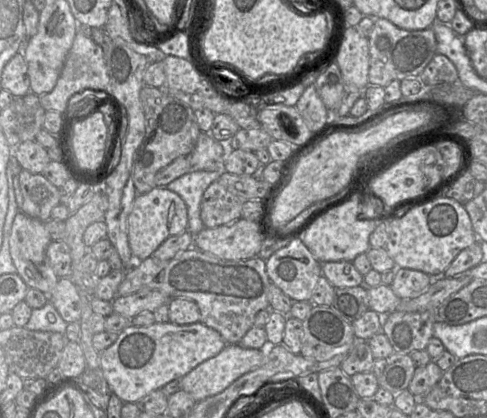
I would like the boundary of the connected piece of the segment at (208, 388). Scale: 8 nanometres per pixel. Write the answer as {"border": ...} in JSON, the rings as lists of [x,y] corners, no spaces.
{"border":[[[227,344],[216,356],[197,365],[180,379],[180,389],[189,393],[196,402],[221,393],[243,374],[264,364],[260,349],[243,348],[239,344]]]}

